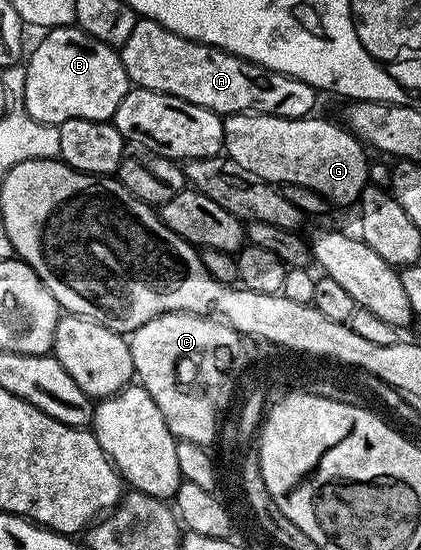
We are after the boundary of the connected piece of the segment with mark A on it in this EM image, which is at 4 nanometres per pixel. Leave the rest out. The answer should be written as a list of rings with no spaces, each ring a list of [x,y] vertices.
[[[138,17],[135,28],[131,28],[131,36],[127,36],[125,43],[119,47],[119,53],[121,55],[123,68],[127,72],[130,83],[132,83],[134,87],[142,86],[143,88],[154,90],[155,92],[163,92],[164,94],[170,94],[171,96],[179,96],[179,100],[187,100],[191,104],[199,104],[203,108],[213,110],[215,113],[222,116],[228,116],[230,114],[270,114],[276,118],[308,118],[314,113],[314,111],[316,111],[313,109],[317,106],[317,98],[319,98],[319,94],[318,91],[313,89],[311,84],[307,84],[303,80],[292,78],[286,74],[280,74],[274,70],[268,70],[267,67],[259,65],[258,62],[248,62],[245,58],[235,56],[226,50],[220,50],[218,46],[208,46],[202,42],[192,42],[189,38],[184,38],[175,32],[171,32],[167,28],[163,28],[163,24],[159,24],[150,18]]]

